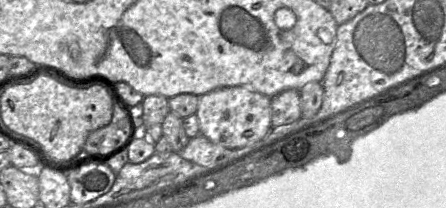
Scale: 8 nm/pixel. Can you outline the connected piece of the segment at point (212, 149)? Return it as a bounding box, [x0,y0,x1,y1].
[176,133,255,168]

